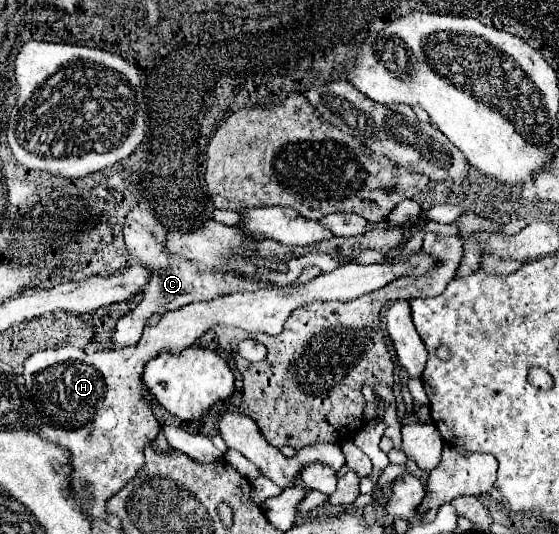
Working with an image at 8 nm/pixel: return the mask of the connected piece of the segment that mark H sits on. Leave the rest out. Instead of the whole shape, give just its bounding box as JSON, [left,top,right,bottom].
[23,250,433,514]

